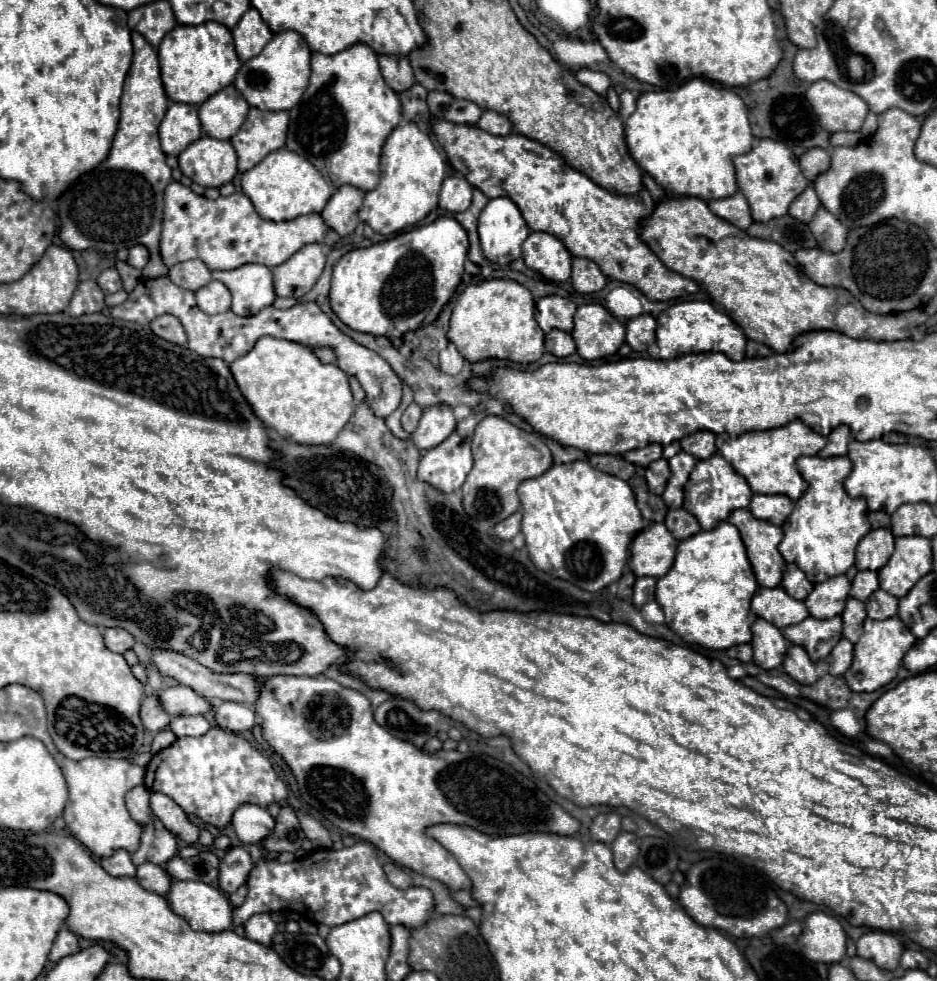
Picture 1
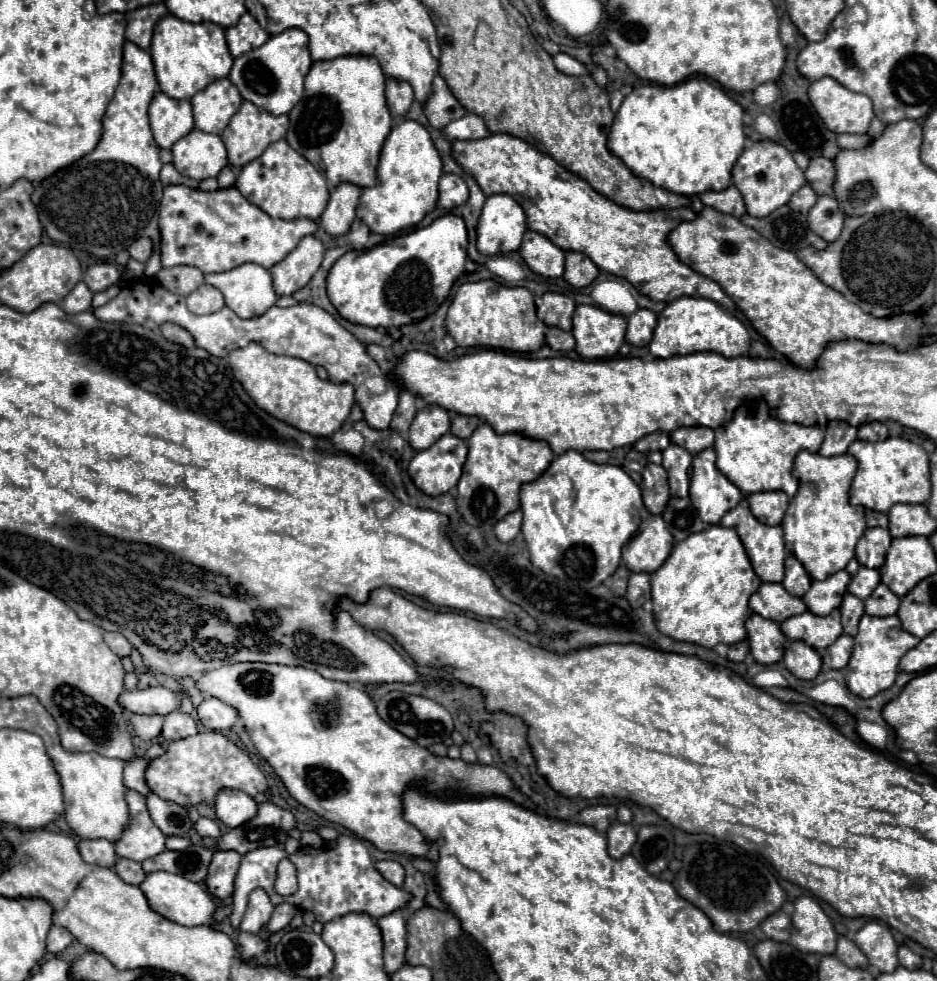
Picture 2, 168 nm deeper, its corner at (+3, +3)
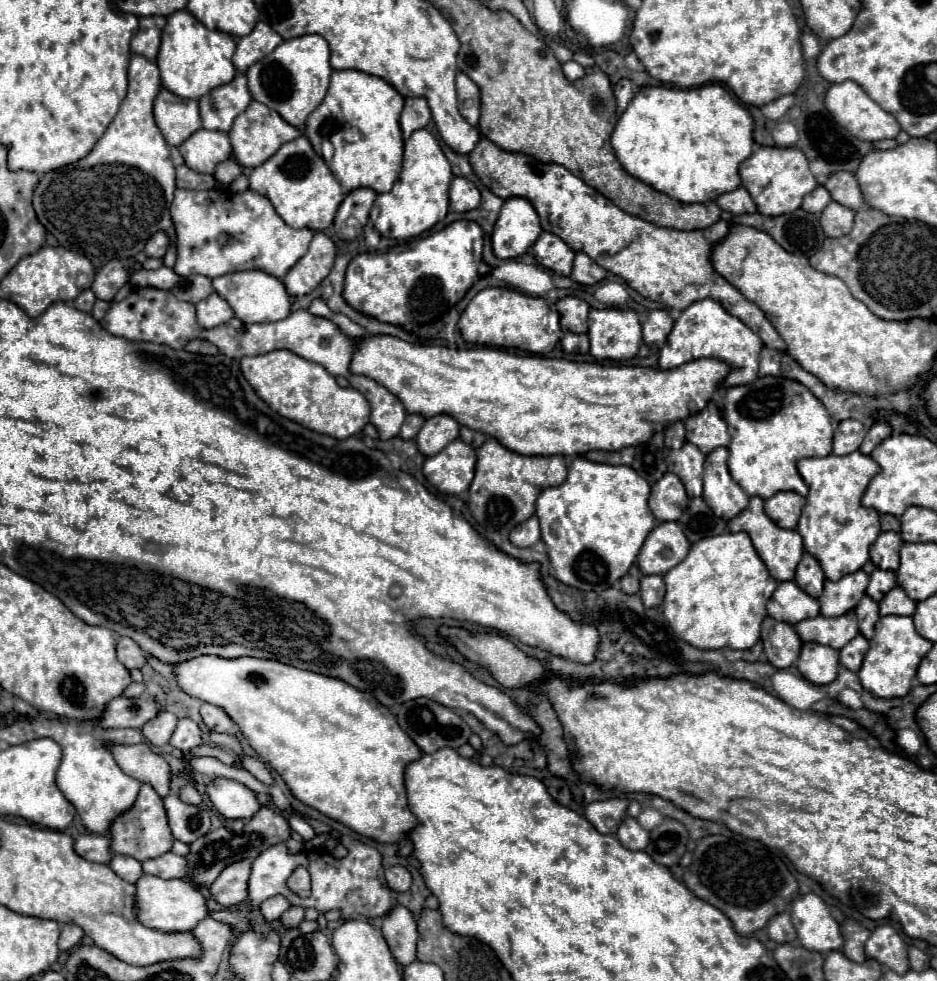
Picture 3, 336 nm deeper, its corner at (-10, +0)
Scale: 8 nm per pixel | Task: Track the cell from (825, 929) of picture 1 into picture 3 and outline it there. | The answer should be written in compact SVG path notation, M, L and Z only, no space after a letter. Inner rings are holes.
M809 892L793 898L791 922L797 930L801 944L807 950L825 954L843 948L843 936L839 924L833 920L825 902L817 894Z

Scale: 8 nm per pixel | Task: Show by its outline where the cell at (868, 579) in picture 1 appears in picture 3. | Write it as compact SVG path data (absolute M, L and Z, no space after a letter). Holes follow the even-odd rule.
M875 568L873 574L871 574L871 582L869 582L867 594L879 602L891 588L895 588L895 572Z

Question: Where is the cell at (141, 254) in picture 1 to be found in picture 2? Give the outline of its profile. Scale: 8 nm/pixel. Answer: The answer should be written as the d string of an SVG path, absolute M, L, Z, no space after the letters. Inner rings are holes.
M146 237L136 239L136 241L128 247L128 253L130 253L132 259L136 259L136 261L140 261L140 263L146 263L148 257L150 257L150 253L152 253L152 243L150 243L150 239L146 239Z

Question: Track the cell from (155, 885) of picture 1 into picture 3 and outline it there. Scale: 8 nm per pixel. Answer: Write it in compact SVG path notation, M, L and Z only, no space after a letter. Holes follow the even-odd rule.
M113 854L111 860L109 860L109 866L119 878L123 878L125 882L131 882L131 884L135 884L143 874L141 862L137 862L135 858L121 856L121 854Z

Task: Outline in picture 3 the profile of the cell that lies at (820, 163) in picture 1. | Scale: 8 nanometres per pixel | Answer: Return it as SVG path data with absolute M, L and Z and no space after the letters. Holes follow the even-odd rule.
M835 172L829 176L825 188L829 190L831 198L851 210L859 210L863 206L863 194L857 184L857 178L847 172Z

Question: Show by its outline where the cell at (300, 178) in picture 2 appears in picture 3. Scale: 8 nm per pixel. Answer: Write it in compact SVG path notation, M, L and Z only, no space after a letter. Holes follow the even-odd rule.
M299 136L283 144L269 160L255 166L249 176L249 188L267 196L275 206L277 214L293 228L309 228L321 232L335 220L337 208L345 194L333 174L327 170L325 160L313 150L305 136Z

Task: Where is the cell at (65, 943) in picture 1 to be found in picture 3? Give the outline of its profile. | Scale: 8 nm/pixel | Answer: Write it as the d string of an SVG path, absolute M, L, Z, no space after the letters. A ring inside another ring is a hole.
M63 924L61 936L59 936L59 948L71 950L81 942L81 938L83 938L83 930L77 924Z

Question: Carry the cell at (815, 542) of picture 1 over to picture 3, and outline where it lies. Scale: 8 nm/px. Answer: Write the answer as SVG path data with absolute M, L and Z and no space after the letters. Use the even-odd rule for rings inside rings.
M857 452L825 458L801 458L797 470L805 484L809 486L807 504L801 512L797 532L803 536L805 550L819 558L823 572L829 580L839 580L843 574L859 570L869 560L869 546L879 536L879 512L861 506L867 484L879 472L879 464L871 458Z

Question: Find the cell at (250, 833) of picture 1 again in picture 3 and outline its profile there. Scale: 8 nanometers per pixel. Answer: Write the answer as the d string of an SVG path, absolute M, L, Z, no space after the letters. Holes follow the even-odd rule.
M213 778L207 784L205 792L213 802L213 806L219 810L219 814L229 820L235 820L235 818L249 820L251 814L259 810L255 792L251 792L241 782L235 782L229 778Z

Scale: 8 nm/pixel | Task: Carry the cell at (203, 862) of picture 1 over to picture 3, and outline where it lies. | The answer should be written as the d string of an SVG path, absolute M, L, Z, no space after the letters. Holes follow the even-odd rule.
M165 852L157 858L145 860L143 864L143 872L151 874L151 876L159 876L165 880L171 878L185 878L187 876L187 862L183 856L177 856L173 852Z

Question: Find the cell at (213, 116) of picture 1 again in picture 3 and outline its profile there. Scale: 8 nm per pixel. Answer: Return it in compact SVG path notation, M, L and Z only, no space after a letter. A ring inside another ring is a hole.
M237 74L229 84L223 84L203 98L199 98L199 112L205 130L229 132L235 116L239 116L251 102L247 76Z

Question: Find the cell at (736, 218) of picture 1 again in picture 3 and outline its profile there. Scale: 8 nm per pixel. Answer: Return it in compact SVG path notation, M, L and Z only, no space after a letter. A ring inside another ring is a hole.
M739 186L737 190L733 192L725 192L717 198L717 204L721 210L725 212L731 212L735 216L741 216L741 214L755 214L757 208L751 200L751 196L747 194L747 190L743 186Z

